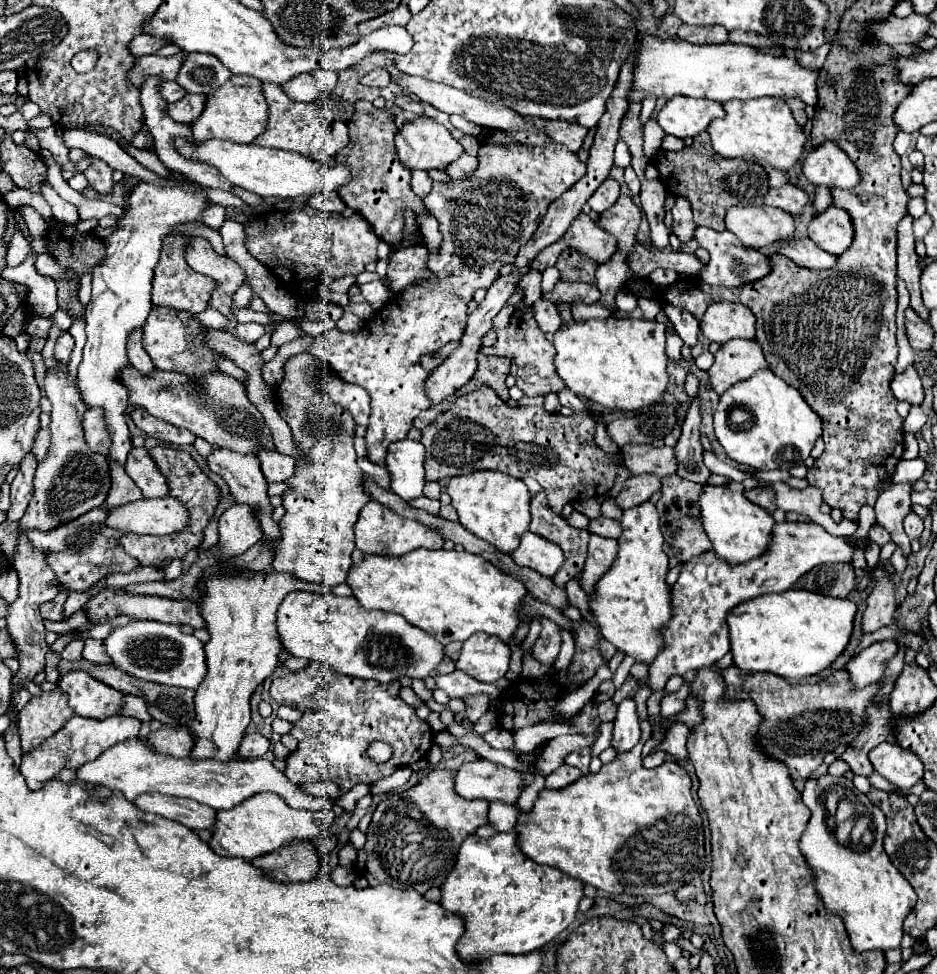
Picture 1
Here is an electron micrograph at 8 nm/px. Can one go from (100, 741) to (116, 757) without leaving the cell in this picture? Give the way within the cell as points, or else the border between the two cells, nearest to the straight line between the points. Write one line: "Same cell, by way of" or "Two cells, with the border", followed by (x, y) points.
Two cells, with the border (77, 770), (82, 765), (96, 760), (102, 753), (111, 749), (114, 745), (126, 741), (126, 739), (139, 737)

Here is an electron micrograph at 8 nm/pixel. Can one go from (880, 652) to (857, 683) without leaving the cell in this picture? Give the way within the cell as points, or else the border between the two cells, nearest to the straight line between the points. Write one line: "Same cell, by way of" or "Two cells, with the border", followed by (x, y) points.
Same cell, by way of (864, 663)

